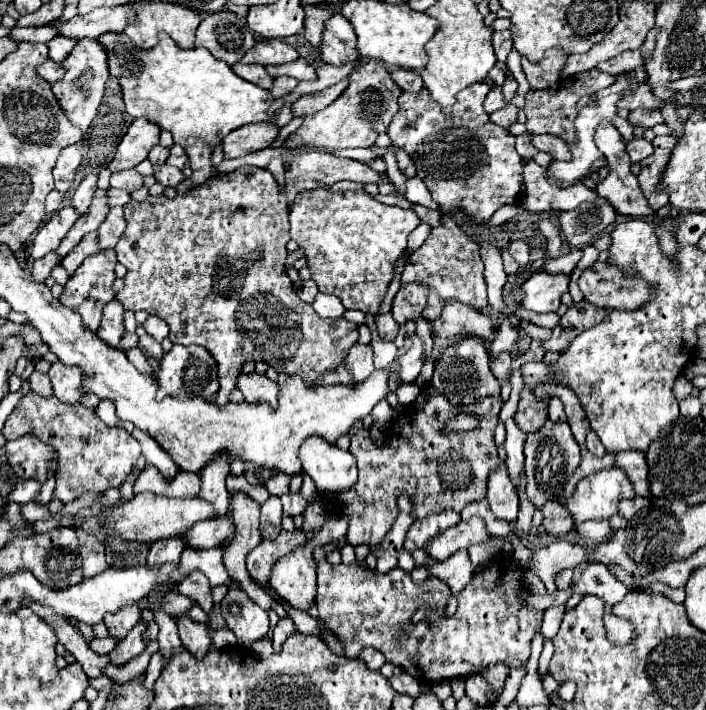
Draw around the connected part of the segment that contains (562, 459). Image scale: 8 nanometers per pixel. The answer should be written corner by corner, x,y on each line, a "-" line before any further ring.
546,418
546,422
536,432
528,434
524,452
526,452
526,478
528,478
526,494
530,502
536,508
542,508
548,500
560,500
564,484
580,464
580,448
570,432
568,422
564,420
552,422
550,418

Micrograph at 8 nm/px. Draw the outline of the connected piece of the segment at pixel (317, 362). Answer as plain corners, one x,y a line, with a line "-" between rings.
244,166
244,168
238,168
230,174
224,174
222,178
218,180
208,180
204,182
202,186
198,188
192,188
188,190
186,194
176,194
174,198
168,198
164,194
160,196
150,196
148,200
144,202
136,202
136,200
130,200
126,206
124,206
124,216
126,216
126,230
120,238
120,242
116,244
116,256
118,256
118,262
124,264
128,268
128,274
124,278
124,290
118,292
118,302
124,306
124,310
146,310
148,314
154,314
158,318
162,318
168,326
170,326
170,340
172,344
200,344
204,348
210,350
210,354
218,360
218,380
220,380
220,390
216,394
216,406
226,406
230,402
230,392
236,388
236,378
238,378
238,372
242,372
242,366
248,362
248,360
262,360
266,362
268,366
276,368
278,372
284,372
288,376
300,376
304,380
304,384
312,386
318,378
324,376
324,372
330,372
330,370
336,370
344,358
348,356
348,350
356,344
358,340
358,328
356,324
344,320
344,318
336,318
336,320
322,320
314,308
306,302
302,302
298,298
298,294
294,292
292,288
292,282
284,270
284,264
286,264
286,256
288,256
288,250
286,250
286,242
290,240
290,220
288,220
288,202
286,202
286,196
282,196
278,192
278,184
276,180
272,178
272,174
264,168
256,168
256,166

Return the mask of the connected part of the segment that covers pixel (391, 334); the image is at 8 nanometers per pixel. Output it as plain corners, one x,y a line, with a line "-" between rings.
392,314
376,316
376,326
378,326
378,334
382,340
394,340
400,332
400,324
392,318

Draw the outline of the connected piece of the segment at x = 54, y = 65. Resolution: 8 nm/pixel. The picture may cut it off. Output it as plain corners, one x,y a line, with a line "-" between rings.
46,58
42,64
36,66
36,72
38,72
38,76
44,78
48,84
54,84
54,82
58,82
58,80
64,76
66,68
64,68
60,62
54,62
52,58

